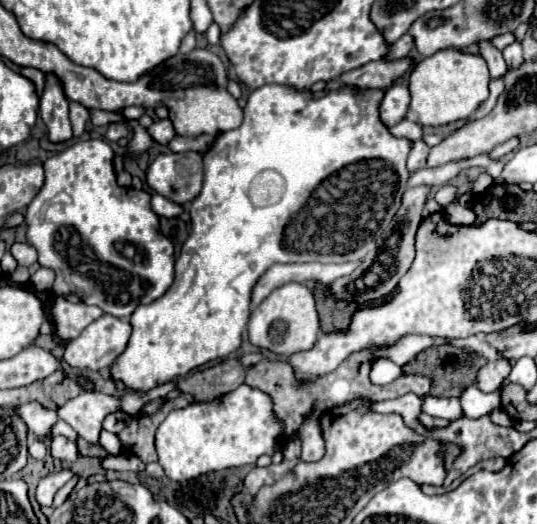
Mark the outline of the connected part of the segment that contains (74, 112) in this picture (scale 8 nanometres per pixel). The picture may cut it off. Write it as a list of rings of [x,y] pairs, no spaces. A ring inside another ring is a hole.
[[[71,102],[69,104],[69,118],[71,118],[71,124],[73,124],[73,136],[79,138],[85,130],[85,122],[89,120],[89,110],[77,102]]]

